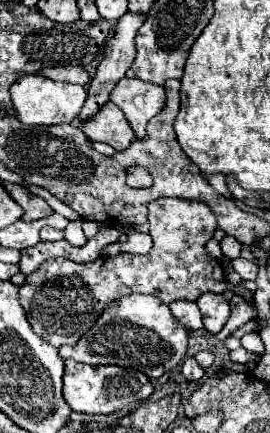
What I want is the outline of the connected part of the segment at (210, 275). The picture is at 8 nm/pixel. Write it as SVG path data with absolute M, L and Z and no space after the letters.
M172 197L156 199L148 207L148 223L154 239L148 255L120 253L116 257L98 257L90 263L48 259L36 273L28 275L18 295L34 333L54 347L74 345L96 323L108 303L132 293L154 295L164 305L178 299L196 301L206 291L224 293L226 289L252 299L250 291L222 279L220 263L204 249L216 229L216 217L208 205Z

